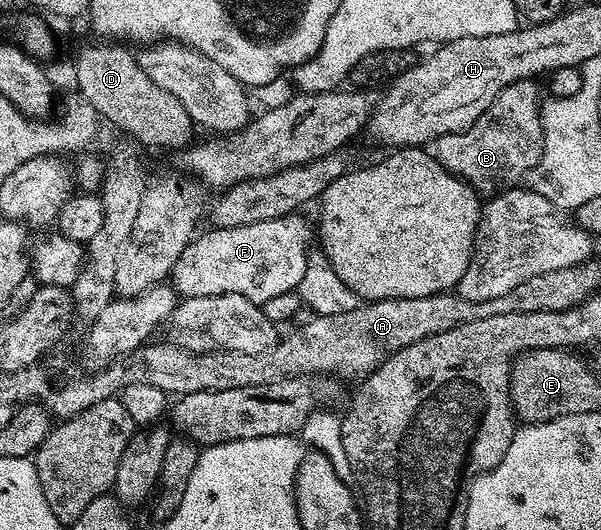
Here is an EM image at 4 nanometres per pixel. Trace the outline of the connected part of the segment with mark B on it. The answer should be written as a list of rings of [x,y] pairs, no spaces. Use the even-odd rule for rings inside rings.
[[[533,80],[512,82],[467,128],[458,134],[448,134],[437,139],[435,157],[447,172],[462,178],[481,196],[496,196],[502,190],[518,185],[521,177],[528,175],[541,159],[545,133],[541,127],[542,95],[537,95],[538,83]]]

